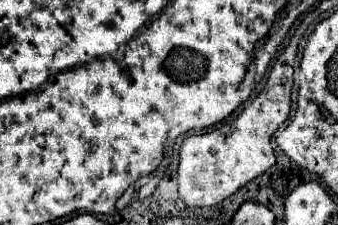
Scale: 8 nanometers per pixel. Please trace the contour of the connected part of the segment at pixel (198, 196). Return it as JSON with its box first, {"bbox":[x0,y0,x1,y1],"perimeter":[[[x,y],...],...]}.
{"bbox":[177,16,310,208],"perimeter":[[[309,16],[305,18],[283,50],[283,54],[275,60],[265,88],[255,96],[247,108],[239,114],[239,118],[231,124],[215,128],[205,134],[187,136],[179,150],[179,168],[177,168],[177,184],[179,198],[191,208],[211,208],[219,206],[225,198],[235,194],[247,182],[259,178],[275,164],[275,154],[271,148],[273,132],[287,120],[291,88],[293,88],[293,60],[295,60],[299,43],[310,26]]]}

